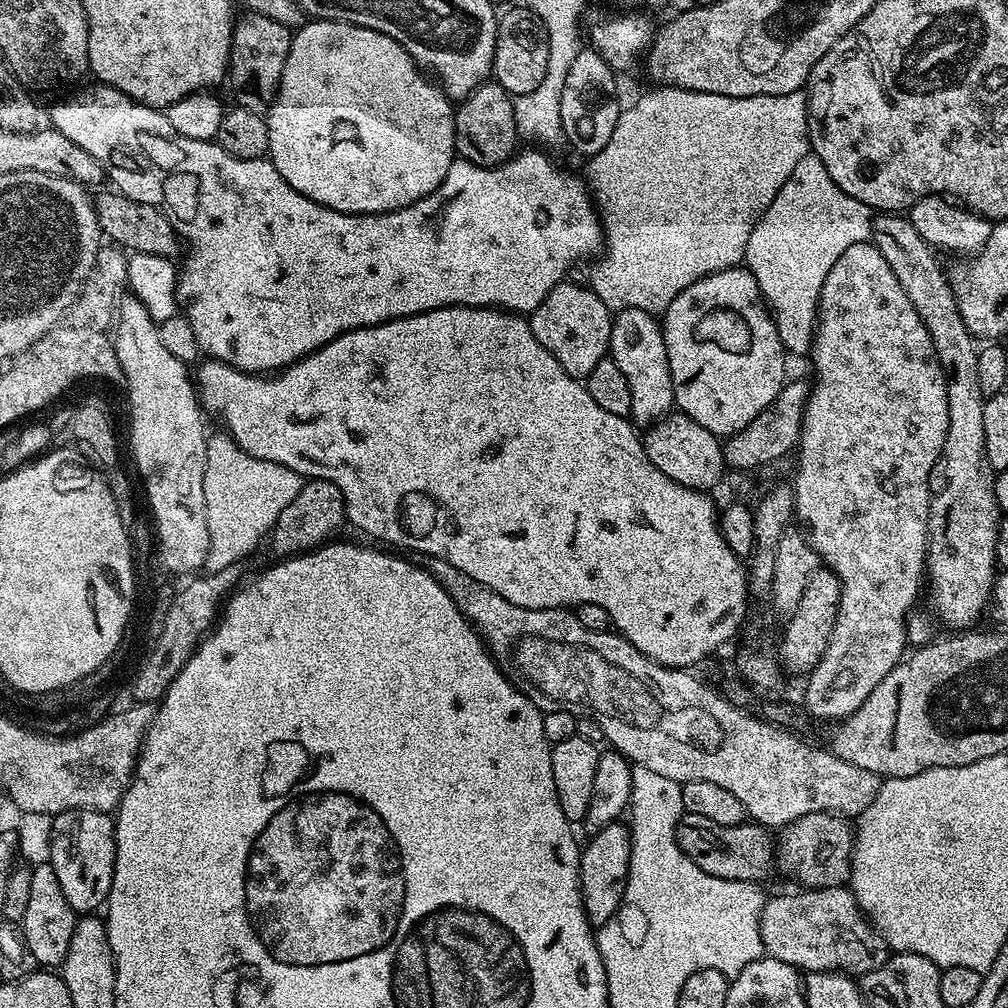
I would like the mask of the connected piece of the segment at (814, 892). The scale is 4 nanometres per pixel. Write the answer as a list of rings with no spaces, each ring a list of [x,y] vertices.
[[[847,887],[813,888],[811,890],[795,890],[789,896],[776,896],[765,899],[760,933],[764,943],[764,951],[778,962],[786,962],[801,973],[838,972],[841,971],[853,978],[866,975],[870,970],[887,962],[890,949],[879,932],[872,927],[872,921],[865,916],[856,897]]]

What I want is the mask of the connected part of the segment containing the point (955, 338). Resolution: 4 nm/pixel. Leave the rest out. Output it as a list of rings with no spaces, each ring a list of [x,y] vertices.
[[[880,214],[872,221],[872,243],[890,265],[898,284],[909,298],[914,310],[930,334],[940,368],[944,371],[946,382],[946,406],[948,407],[948,425],[946,442],[942,457],[942,472],[948,481],[940,488],[940,493],[931,497],[928,505],[928,559],[926,561],[926,580],[932,583],[933,617],[940,616],[948,630],[968,630],[989,607],[992,598],[992,586],[996,583],[998,565],[996,562],[996,539],[998,526],[1002,519],[1000,508],[995,502],[994,484],[997,473],[992,471],[986,458],[986,434],[982,423],[982,406],[985,396],[982,385],[978,383],[978,348],[966,327],[958,310],[956,294],[952,289],[947,273],[943,272],[931,243],[925,239],[921,229],[917,228],[900,214]]]

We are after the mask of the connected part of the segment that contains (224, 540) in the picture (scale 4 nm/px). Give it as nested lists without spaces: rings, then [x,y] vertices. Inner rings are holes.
[[[221,432],[209,439],[206,466],[203,472],[203,497],[207,504],[207,529],[210,530],[211,550],[208,561],[215,569],[224,569],[239,563],[260,542],[271,533],[279,514],[297,497],[302,490],[305,477],[297,474],[285,464],[270,462],[268,459],[254,458],[237,446],[234,439]]]

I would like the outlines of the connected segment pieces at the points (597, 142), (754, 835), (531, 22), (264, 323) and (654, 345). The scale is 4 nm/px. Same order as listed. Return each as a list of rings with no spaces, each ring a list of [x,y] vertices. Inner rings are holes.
[[[581,50],[570,65],[570,74],[562,86],[562,130],[565,141],[580,152],[591,154],[602,150],[618,126],[622,103],[616,97],[617,73],[594,50]]]
[[[685,812],[676,827],[676,841],[698,870],[706,870],[706,874],[714,874],[714,878],[764,882],[774,872],[774,836],[762,824],[718,826],[718,822],[710,822],[710,818]]]
[[[527,6],[512,8],[499,17],[496,25],[496,49],[492,70],[496,83],[502,85],[513,98],[530,94],[546,78],[546,62],[550,58],[550,38],[538,14]]]
[[[97,83],[96,88],[88,88],[85,92],[80,92],[77,96],[72,96],[69,100],[64,100],[61,104],[56,104],[52,108],[52,120],[50,120],[51,127],[59,130],[62,134],[66,134],[66,138],[70,138],[72,142],[82,146],[84,150],[90,154],[94,154],[94,158],[104,168],[107,179],[113,180],[116,184],[124,184],[122,187],[123,195],[128,196],[137,202],[146,202],[150,206],[160,208],[166,214],[166,218],[172,224],[173,230],[176,235],[180,237],[181,241],[186,245],[186,255],[183,257],[184,265],[180,264],[178,268],[178,275],[176,278],[176,298],[179,307],[182,309],[182,316],[188,319],[188,324],[192,327],[192,336],[196,339],[196,344],[205,353],[205,357],[213,360],[221,360],[223,364],[228,364],[232,368],[240,368],[243,372],[250,372],[253,374],[272,374],[277,370],[283,370],[290,364],[296,363],[304,356],[309,356],[311,352],[316,352],[322,346],[329,344],[334,338],[338,338],[347,332],[353,332],[355,328],[372,328],[376,324],[384,324],[387,320],[396,320],[399,316],[417,316],[419,312],[429,312],[435,308],[451,308],[459,306],[462,308],[498,308],[507,310],[517,314],[531,314],[538,306],[542,306],[542,302],[546,298],[546,294],[550,294],[550,290],[554,290],[554,286],[558,286],[565,279],[564,276],[576,263],[579,262],[583,256],[595,257],[597,253],[604,247],[604,225],[600,222],[600,213],[594,203],[594,197],[585,181],[580,180],[572,172],[563,172],[558,165],[552,164],[552,160],[547,151],[539,150],[540,152],[523,152],[517,151],[512,159],[506,161],[504,164],[499,164],[496,168],[483,168],[477,164],[471,164],[468,160],[461,160],[459,158],[453,159],[450,170],[446,174],[446,178],[436,189],[430,194],[426,194],[426,198],[422,198],[418,202],[414,202],[405,208],[399,208],[393,212],[339,212],[333,208],[322,206],[318,202],[314,202],[310,198],[306,198],[298,190],[294,190],[294,186],[290,186],[290,182],[286,182],[286,178],[282,178],[282,174],[278,174],[278,170],[272,164],[271,159],[261,158],[259,160],[243,160],[242,158],[234,158],[228,153],[221,144],[217,144],[211,140],[199,140],[198,138],[186,138],[182,134],[178,134],[178,130],[174,130],[174,126],[170,126],[167,115],[161,109],[151,108],[145,104],[139,104],[136,100],[132,100],[126,94],[122,94],[116,88],[111,88],[109,84]]]
[[[624,308],[613,315],[608,350],[610,358],[618,362],[626,382],[630,382],[631,419],[637,425],[651,426],[669,415],[674,408],[674,386],[670,378],[670,362],[666,358],[661,321],[646,310]]]

